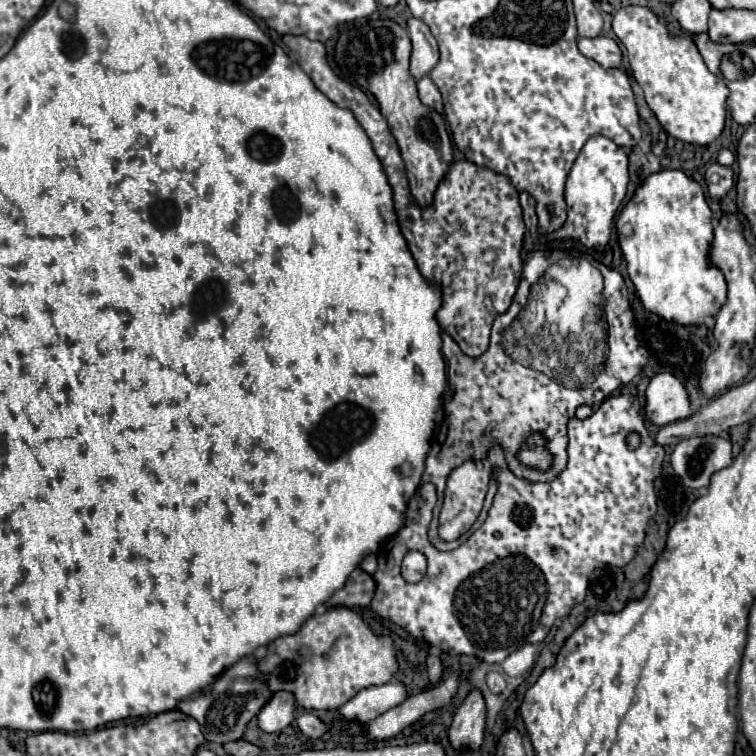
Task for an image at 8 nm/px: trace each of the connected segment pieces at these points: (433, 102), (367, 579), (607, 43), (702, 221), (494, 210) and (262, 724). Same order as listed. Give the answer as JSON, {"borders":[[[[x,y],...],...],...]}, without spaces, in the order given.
{"borders":[[[[422,77],[422,79],[418,81],[418,93],[420,93],[420,101],[422,101],[424,105],[432,107],[432,109],[438,111],[438,113],[444,111],[444,107],[442,107],[442,95],[440,95],[440,91],[436,89],[436,85],[432,83],[430,77]]],[[[360,567],[352,571],[348,583],[336,591],[326,607],[348,607],[348,609],[366,609],[370,607],[370,601],[376,591],[376,581],[372,575],[362,571]]],[[[594,37],[594,39],[578,39],[578,49],[584,57],[594,59],[602,67],[620,67],[622,51],[618,43],[610,37]]],[[[666,169],[648,177],[634,193],[630,203],[622,209],[616,229],[622,253],[626,257],[628,275],[636,287],[636,293],[646,311],[664,317],[678,325],[702,325],[706,317],[716,317],[726,303],[726,281],[722,271],[710,261],[712,235],[712,211],[704,199],[704,191],[696,181],[690,181],[684,173]]],[[[284,35],[284,45],[294,53],[298,65],[310,75],[310,79],[314,81],[314,85],[336,105],[350,109],[358,123],[362,125],[362,129],[366,131],[366,135],[370,137],[372,145],[374,145],[374,153],[378,155],[388,181],[392,185],[394,191],[394,207],[398,213],[398,221],[400,221],[400,229],[402,235],[408,241],[408,247],[416,259],[416,265],[420,269],[420,273],[424,275],[424,279],[428,279],[430,283],[440,283],[442,287],[442,307],[436,313],[436,321],[440,323],[442,331],[448,333],[458,345],[460,349],[468,355],[468,357],[480,357],[486,349],[488,349],[488,341],[490,341],[490,329],[492,323],[498,315],[502,315],[504,311],[508,311],[514,293],[518,289],[520,283],[520,275],[522,275],[522,239],[526,233],[524,221],[522,221],[522,207],[518,201],[518,191],[514,189],[510,177],[494,173],[488,167],[478,167],[470,161],[454,161],[448,169],[448,173],[444,175],[444,179],[440,181],[438,189],[436,189],[436,197],[432,201],[432,205],[428,207],[418,207],[410,195],[408,189],[408,179],[406,173],[400,171],[398,167],[404,167],[404,161],[400,157],[400,149],[396,139],[392,137],[386,119],[382,117],[380,109],[372,105],[372,101],[368,99],[368,95],[360,89],[360,87],[352,87],[350,83],[342,81],[332,67],[328,65],[326,59],[326,47],[320,41],[310,41],[306,37],[294,37],[294,35]]],[[[288,691],[274,693],[272,699],[260,709],[258,727],[264,733],[282,731],[284,727],[288,727],[292,723],[292,719],[294,719],[294,707],[296,707],[296,701],[294,701],[292,693],[288,693]]]]}

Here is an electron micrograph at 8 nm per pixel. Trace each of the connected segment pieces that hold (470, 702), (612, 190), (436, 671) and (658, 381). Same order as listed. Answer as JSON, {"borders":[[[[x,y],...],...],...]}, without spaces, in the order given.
{"borders":[[[[470,691],[464,703],[452,717],[452,725],[448,729],[448,741],[452,749],[470,749],[478,751],[484,739],[484,723],[486,723],[486,703],[480,691]]],[[[590,137],[582,147],[578,159],[572,165],[572,171],[566,181],[566,205],[568,221],[562,229],[552,234],[554,239],[577,239],[586,249],[596,249],[604,253],[612,233],[614,215],[624,201],[628,185],[628,157],[614,141],[606,137]]],[[[429,654],[427,659],[427,669],[429,682],[432,687],[436,687],[440,683],[443,674],[443,664],[440,663],[438,657]]],[[[660,373],[652,377],[644,399],[644,413],[652,425],[662,427],[692,413],[684,385],[680,385],[680,381],[676,381],[676,377],[672,377],[670,373]]]]}

